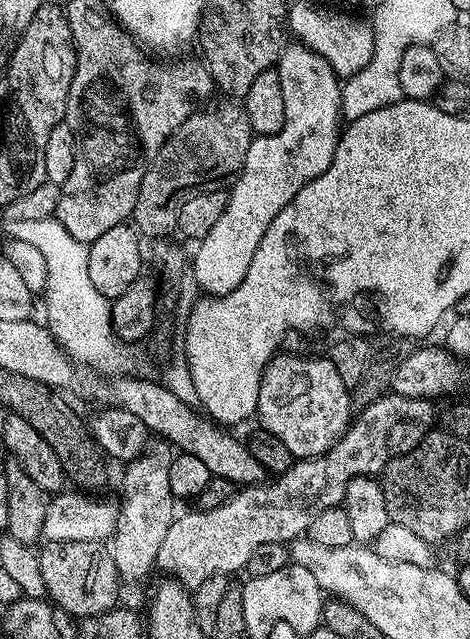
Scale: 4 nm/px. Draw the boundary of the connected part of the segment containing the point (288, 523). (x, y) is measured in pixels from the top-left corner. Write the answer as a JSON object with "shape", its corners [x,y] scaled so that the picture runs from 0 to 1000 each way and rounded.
{"shape":[[[821,615],[809,621],[806,626],[794,628],[783,638],[774,643],[762,645],[762,648],[749,654],[747,665],[738,670],[736,678],[732,678],[732,681],[723,684],[702,703],[698,703],[694,712],[668,712],[662,718],[628,721],[609,739],[596,742],[591,746],[579,748],[579,756],[574,756],[574,753],[562,753],[540,759],[519,761],[515,765],[502,767],[491,779],[483,781],[474,790],[464,790],[457,797],[445,797],[443,800],[409,797],[409,800],[394,801],[391,806],[389,801],[374,804],[372,814],[360,822],[360,834],[351,834],[351,847],[343,847],[343,859],[334,859],[336,892],[340,895],[345,892],[355,894],[347,897],[362,897],[370,905],[379,906],[391,919],[411,922],[419,915],[428,915],[428,909],[436,909],[436,903],[453,903],[468,897],[494,897],[491,894],[515,895],[519,889],[523,889],[530,870],[536,869],[553,853],[572,853],[574,850],[617,851],[621,844],[638,842],[638,839],[651,833],[657,815],[666,815],[666,809],[674,809],[674,803],[683,803],[683,797],[719,793],[728,789],[734,772],[738,770],[738,762],[747,757],[749,750],[804,745],[823,732],[823,723],[832,718],[843,718],[849,712],[870,709],[870,703],[885,700],[889,693],[909,682],[909,676],[928,667],[930,643],[926,649],[926,635],[928,632],[915,624],[872,624],[870,621],[853,621],[838,615]]]}

